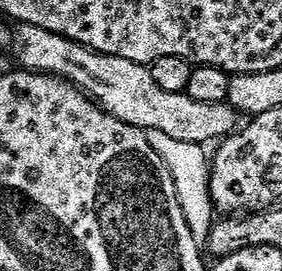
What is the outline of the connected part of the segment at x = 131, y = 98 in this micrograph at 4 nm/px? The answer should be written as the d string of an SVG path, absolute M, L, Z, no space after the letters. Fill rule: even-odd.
M30 24L20 25L16 30L17 40L21 43L17 56L21 59L22 69L60 76L61 79L76 84L82 92L96 100L101 109L131 126L146 130L154 128L178 142L191 142L202 146L209 146L212 140L220 142L238 131L238 109L228 102L195 102L195 98L183 92L171 94L171 90L162 90L156 84L152 71L146 65L127 62L127 58L95 52L92 48L83 47L79 42L71 42L59 34L51 34L51 30L39 30Z

